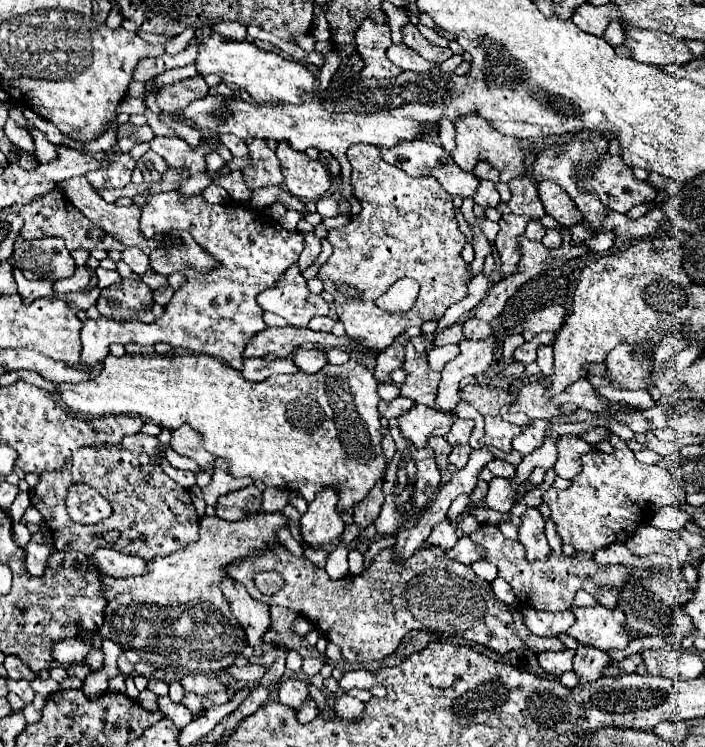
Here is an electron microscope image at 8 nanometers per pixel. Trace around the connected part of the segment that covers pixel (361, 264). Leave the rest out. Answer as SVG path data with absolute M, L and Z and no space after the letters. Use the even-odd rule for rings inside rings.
M356 145L348 149L348 161L352 165L352 189L354 197L360 201L360 213L356 217L350 217L350 223L344 227L330 229L328 241L334 247L334 253L328 257L328 261L320 267L318 279L324 283L324 291L328 291L334 297L334 307L338 313L338 319L344 323L344 329L348 337L358 341L368 351L382 351L386 349L400 333L404 333L408 327L422 325L424 321L438 321L446 309L460 299L466 297L466 285L468 285L468 267L462 259L462 247L466 245L466 237L458 229L458 221L454 215L452 197L440 187L438 179L434 177L410 177L398 167L386 163L380 155L380 147L376 145ZM400 277L416 277L420 285L418 299L412 309L404 313L386 313L380 307L376 307L376 297L384 295ZM336 283L346 283L356 287L362 295L360 299L346 299L336 291Z

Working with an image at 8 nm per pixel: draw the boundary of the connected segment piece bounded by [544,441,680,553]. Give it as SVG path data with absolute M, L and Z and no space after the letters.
M622 441L622 445L614 445L612 453L602 453L592 449L582 457L582 473L572 479L572 485L566 491L558 491L550 487L544 493L544 503L548 503L552 511L552 519L556 523L556 531L560 533L562 541L572 545L576 551L588 551L594 553L602 547L608 547L618 541L626 541L642 523L648 523L652 517L652 511L660 505L678 505L678 481L660 465L644 465L640 463L632 449Z

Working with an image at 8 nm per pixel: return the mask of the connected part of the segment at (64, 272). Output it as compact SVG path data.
M16 239L14 245L16 267L24 273L26 279L64 279L72 277L76 271L70 251L64 247L62 239L38 239L26 241Z

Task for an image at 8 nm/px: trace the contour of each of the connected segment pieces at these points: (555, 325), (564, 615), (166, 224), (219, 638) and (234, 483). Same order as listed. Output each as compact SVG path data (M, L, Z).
M550 305L550 307L536 309L534 313L530 313L526 317L522 335L524 335L526 341L532 341L542 331L556 333L564 325L564 317L566 317L566 311L560 305Z
M532 607L520 609L524 617L524 625L538 637L558 637L560 633L566 633L568 627L572 627L572 611L558 611L558 613L544 613L536 611Z
M166 191L166 193L156 193L150 195L146 205L142 207L142 217L140 217L140 227L144 237L152 238L157 234L170 233L172 229L184 229L188 231L196 243L200 243L210 255L214 255L218 261L222 261L222 267L212 271L210 275L200 275L196 271L184 271L186 273L186 283L174 291L170 303L164 307L164 315L158 317L154 323L140 323L140 321L116 321L116 319L88 319L84 329L82 329L82 359L84 363L96 363L102 361L108 353L108 347L112 343L142 343L142 345L154 345L154 343L170 343L172 347L186 347L196 353L206 353L212 355L220 361L226 361L232 369L240 371L242 367L242 351L250 337L254 333L262 331L266 327L262 315L264 311L256 303L256 295L268 287L274 287L284 271L298 261L298 255L304 249L304 237L296 231L286 231L276 219L270 215L266 217L264 213L256 213L252 209L238 207L234 203L226 205L210 205L206 203L200 195L192 195L188 199L182 199L178 191Z
M258 513L258 515L244 517L236 523L224 521L220 517L204 517L200 521L200 539L168 557L146 561L146 575L128 577L128 579L100 577L102 597L106 599L104 625L94 633L80 633L76 637L82 641L92 641L96 635L102 635L118 643L124 651L128 649L136 651L142 657L142 661L148 661L158 671L168 673L166 683L180 681L186 673L192 671L216 673L226 669L242 653L242 649L246 647L246 639L244 639L244 629L236 623L236 619L232 619L228 601L224 599L218 587L220 579L226 577L222 567L232 563L234 559L250 555L252 551L260 551L266 545L266 541L276 541L276 531L282 525L286 525L286 517L282 513Z
M216 459L216 465L212 469L212 481L210 485L206 485L202 489L204 493L204 501L206 505L214 505L216 499L224 493L230 493L234 489L242 489L246 485L252 485L252 479L234 479L232 475L228 475L228 463L224 463L224 459Z

